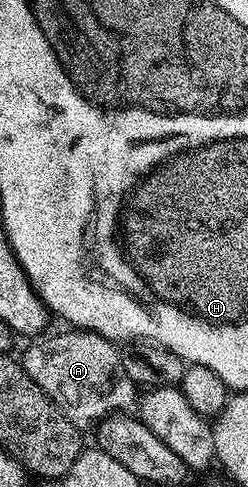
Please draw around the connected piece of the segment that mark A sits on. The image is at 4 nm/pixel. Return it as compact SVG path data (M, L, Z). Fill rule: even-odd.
M64 330L50 339L41 337L30 342L33 344L19 359L27 377L31 377L79 429L92 428L110 415L132 412L139 403L139 388L127 377L122 352L117 352L118 344L93 331Z

